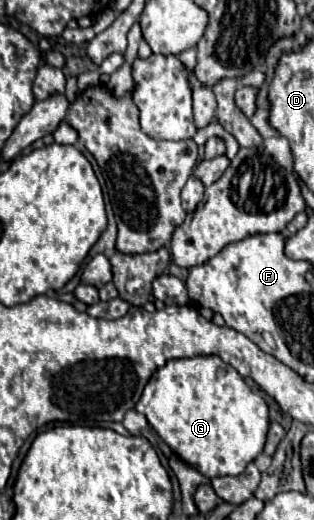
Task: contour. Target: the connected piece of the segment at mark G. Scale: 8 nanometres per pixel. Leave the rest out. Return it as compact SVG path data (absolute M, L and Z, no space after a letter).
M217 355L167 361L165 367L151 375L135 409L147 417L149 425L187 465L195 467L209 479L217 475L241 475L245 467L263 451L269 431L269 413L263 397L253 393L243 377Z

